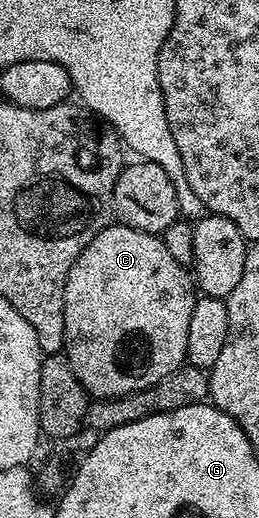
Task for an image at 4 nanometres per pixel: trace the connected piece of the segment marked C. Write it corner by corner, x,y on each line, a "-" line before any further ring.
112,222
104,230
100,230
100,234
96,234
96,238
92,238
92,242
84,246
80,258
72,262
72,270
68,270
68,282
64,286
64,338
66,339
64,355
86,393
99,400
111,400
124,394
132,394
136,390
144,390
160,382
160,378
168,378
168,374
183,367
187,363
188,326
192,322
195,299
196,285
187,265
176,262
176,258
172,258
172,253
168,251
166,241
161,235
141,232
117,222

